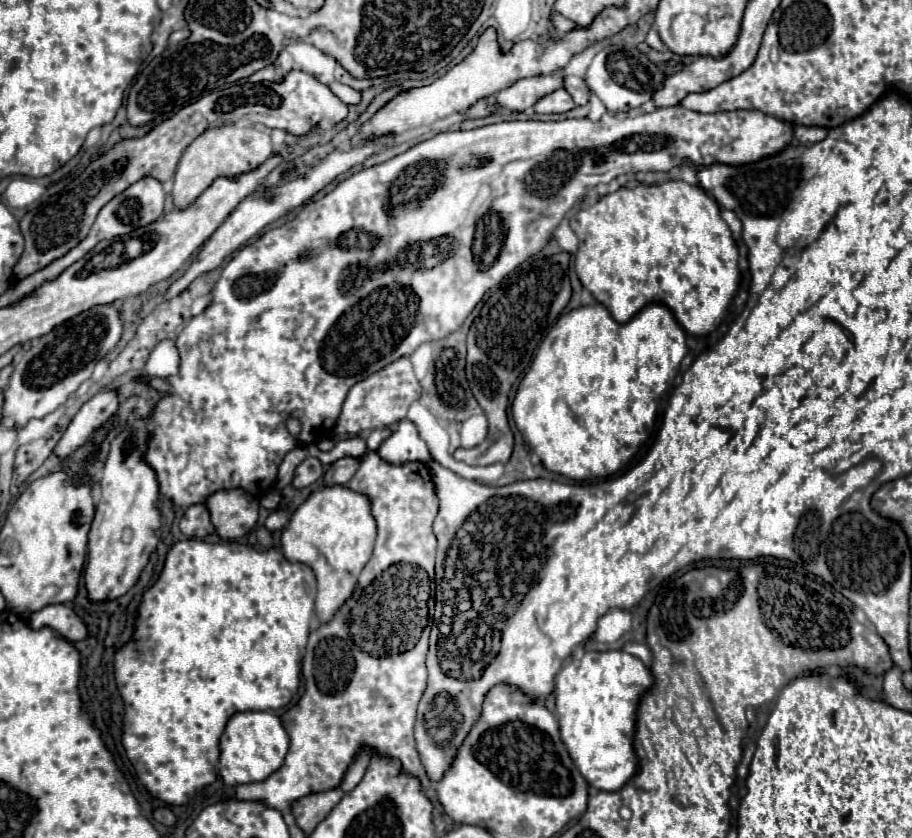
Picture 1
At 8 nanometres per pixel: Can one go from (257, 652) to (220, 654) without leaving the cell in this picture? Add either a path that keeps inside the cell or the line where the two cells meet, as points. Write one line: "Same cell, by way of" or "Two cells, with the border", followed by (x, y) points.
Same cell, by way of (239, 656)

